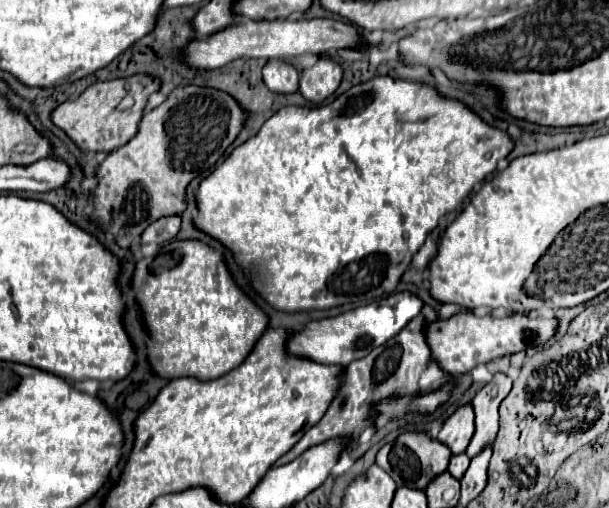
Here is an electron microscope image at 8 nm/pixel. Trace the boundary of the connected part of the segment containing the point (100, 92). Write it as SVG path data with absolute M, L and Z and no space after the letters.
M138 73L138 75L128 77L126 83L130 87L130 95L134 97L134 105L130 109L126 109L126 111L118 109L118 103L122 101L122 79L102 81L102 83L90 85L80 97L70 99L70 101L62 103L58 109L54 109L54 113L52 113L54 125L64 129L66 135L70 139L74 139L74 143L80 149L86 149L86 151L108 151L110 153L110 151L118 149L120 145L126 145L138 131L138 123L142 119L148 97L160 89L162 81L158 77Z

